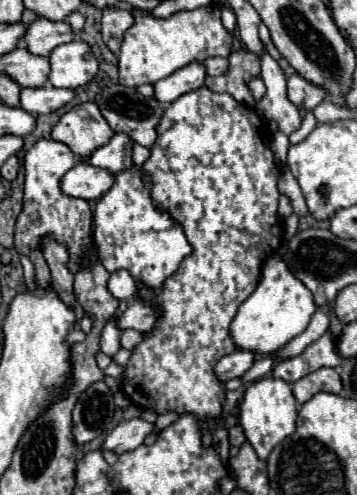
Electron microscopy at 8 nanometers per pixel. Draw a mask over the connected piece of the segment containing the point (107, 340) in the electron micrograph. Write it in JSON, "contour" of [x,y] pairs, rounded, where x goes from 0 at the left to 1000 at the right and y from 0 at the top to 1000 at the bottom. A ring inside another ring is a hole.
{"contour":[[[305,653],[300,665],[289,665],[289,673],[283,673],[283,709],[289,709],[294,717],[305,717],[305,721],[317,721],[317,717],[339,705],[339,701],[333,701],[333,681],[339,681],[345,669],[317,665],[317,661],[322,661],[322,657]]]}

